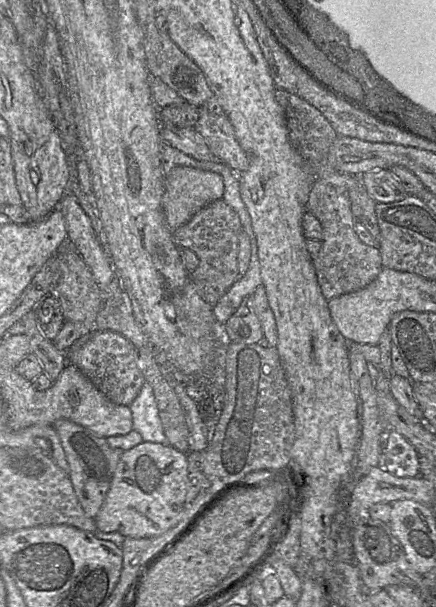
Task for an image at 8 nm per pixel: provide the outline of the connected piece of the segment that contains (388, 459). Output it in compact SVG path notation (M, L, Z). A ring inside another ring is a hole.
M391 429L386 435L379 466L398 477L415 477L419 473L419 456L402 434Z

